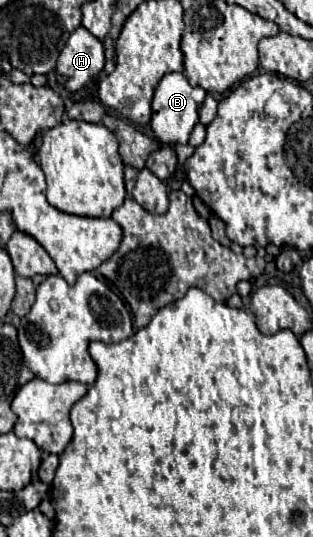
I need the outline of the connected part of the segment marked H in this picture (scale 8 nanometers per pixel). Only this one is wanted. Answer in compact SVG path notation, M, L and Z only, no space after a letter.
M79 26L59 52L55 70L69 92L81 92L89 88L103 72L103 64L103 44Z

